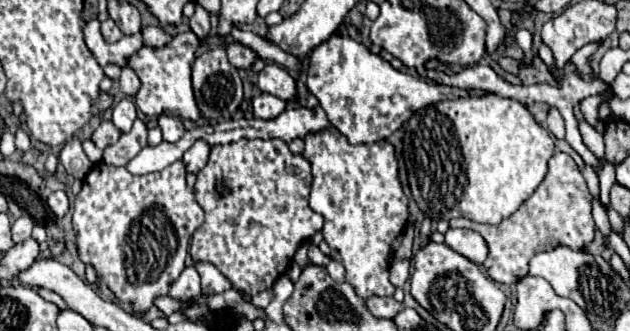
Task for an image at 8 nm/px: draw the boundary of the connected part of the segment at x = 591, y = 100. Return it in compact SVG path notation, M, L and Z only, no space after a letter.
M597 94L597 96L589 96L581 102L581 114L583 118L599 130L599 118L597 118L597 106L603 102L603 94Z

